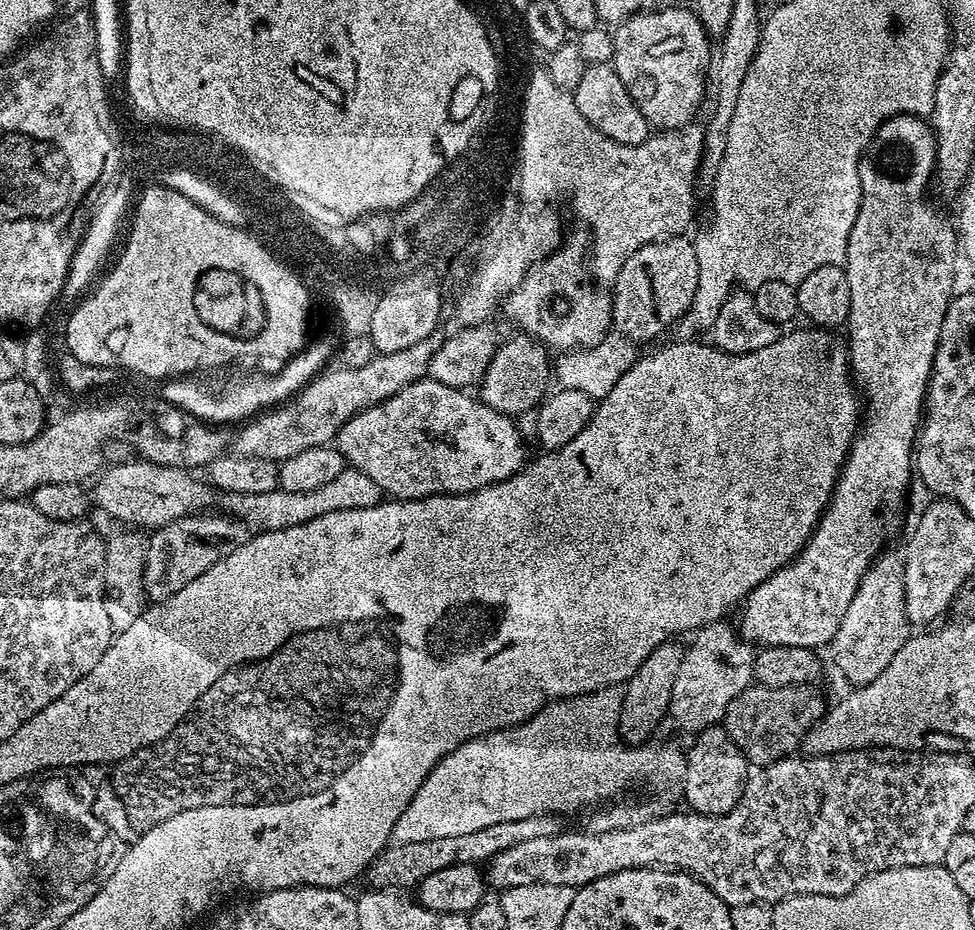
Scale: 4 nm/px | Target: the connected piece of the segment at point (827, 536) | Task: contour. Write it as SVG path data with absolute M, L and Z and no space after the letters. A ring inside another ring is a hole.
M895 116L876 131L867 148L860 156L858 166L858 178L860 179L860 205L858 206L858 218L854 218L854 226L850 230L850 238L846 246L846 258L842 265L846 274L846 282L850 282L850 314L846 325L848 340L848 367L854 377L855 387L862 397L862 419L858 424L858 434L852 439L848 448L848 457L844 459L844 467L840 470L840 477L836 479L836 485L832 491L832 499L824 507L820 515L820 521L812 531L812 537L802 546L802 550L784 567L780 568L770 578L766 578L756 589L743 601L744 613L740 616L738 632L743 639L756 646L770 647L806 647L820 650L820 647L831 645L834 634L842 622L842 614L846 614L846 606L850 606L850 598L858 590L860 580L865 570L872 565L873 560L885 551L888 539L892 531L900 524L900 515L904 512L904 495L908 492L908 483L914 480L914 445L922 423L922 413L928 395L928 375L932 372L932 363L936 353L936 343L942 330L942 318L946 314L949 302L952 301L956 280L956 256L958 260L958 232L952 224L931 204L924 200L928 192L928 183L933 183L936 170L936 136L932 133L929 121L918 116Z

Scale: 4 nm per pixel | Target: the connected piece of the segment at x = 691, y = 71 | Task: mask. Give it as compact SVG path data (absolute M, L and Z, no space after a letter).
M691 7L657 8L651 12L637 12L634 16L627 16L615 25L612 41L614 54L610 63L618 78L622 78L622 86L626 86L638 110L642 110L649 126L656 130L679 130L697 119L696 111L699 108L701 111L706 100L704 77L710 63L710 37Z

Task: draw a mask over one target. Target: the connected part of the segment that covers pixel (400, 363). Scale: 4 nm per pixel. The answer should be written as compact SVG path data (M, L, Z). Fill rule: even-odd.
M433 334L422 338L422 342L417 344L385 351L388 352L385 356L384 353L377 354L366 366L329 367L304 385L291 400L285 400L283 404L247 421L239 429L240 437L231 441L231 451L237 456L279 462L294 458L294 454L302 454L302 450L314 450L314 446L331 445L342 426L354 418L354 414L370 406L384 404L391 396L398 394L398 390L425 379L440 341L441 337Z

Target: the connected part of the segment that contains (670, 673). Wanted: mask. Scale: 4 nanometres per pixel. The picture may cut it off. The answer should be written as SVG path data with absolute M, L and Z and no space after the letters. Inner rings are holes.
M667 640L659 644L646 656L642 666L634 675L625 681L621 693L621 708L617 728L621 739L630 746L645 743L651 736L650 732L658 722L667 717L669 703L672 701L675 675L678 674L679 663L683 656L683 649Z

